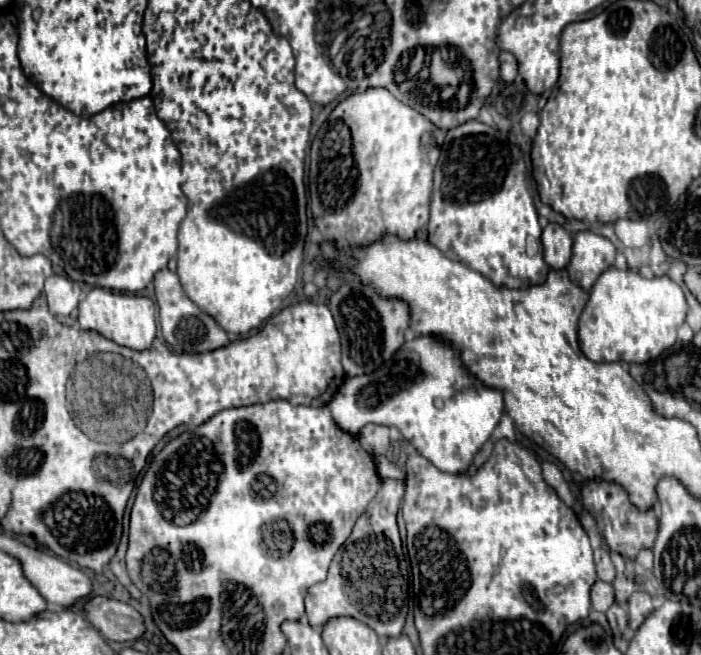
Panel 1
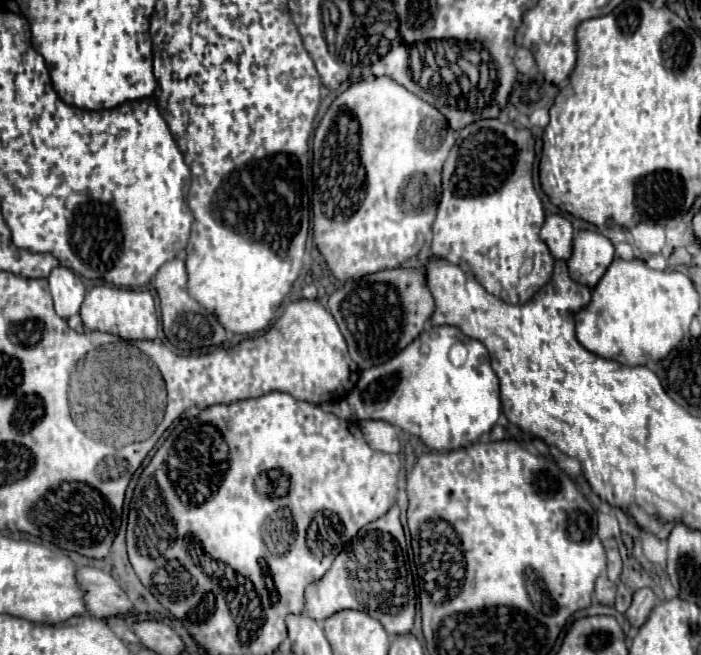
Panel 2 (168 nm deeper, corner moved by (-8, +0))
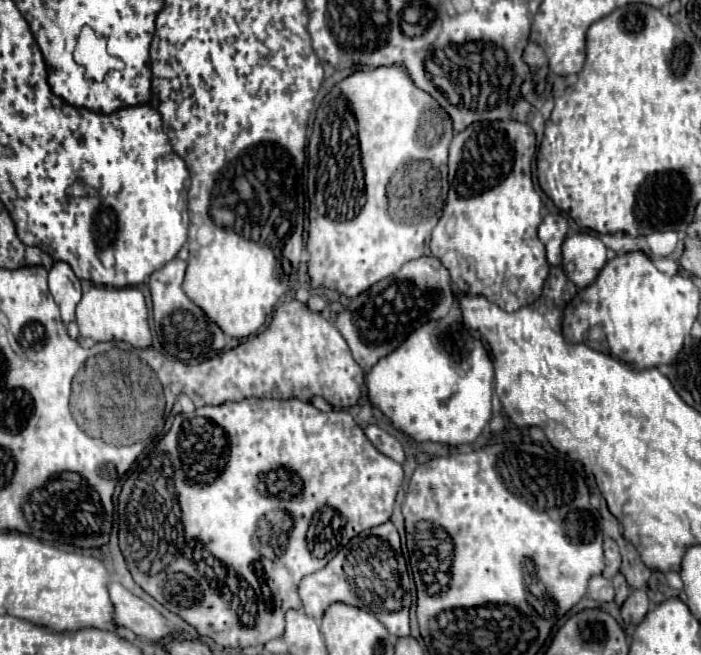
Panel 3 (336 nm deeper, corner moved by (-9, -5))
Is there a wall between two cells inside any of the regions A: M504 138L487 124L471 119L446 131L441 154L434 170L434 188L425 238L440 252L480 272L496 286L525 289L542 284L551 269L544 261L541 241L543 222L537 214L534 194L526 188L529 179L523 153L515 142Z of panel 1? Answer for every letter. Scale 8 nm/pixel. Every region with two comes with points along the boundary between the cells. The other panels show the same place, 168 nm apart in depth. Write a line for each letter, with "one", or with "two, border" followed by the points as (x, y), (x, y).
A: one

